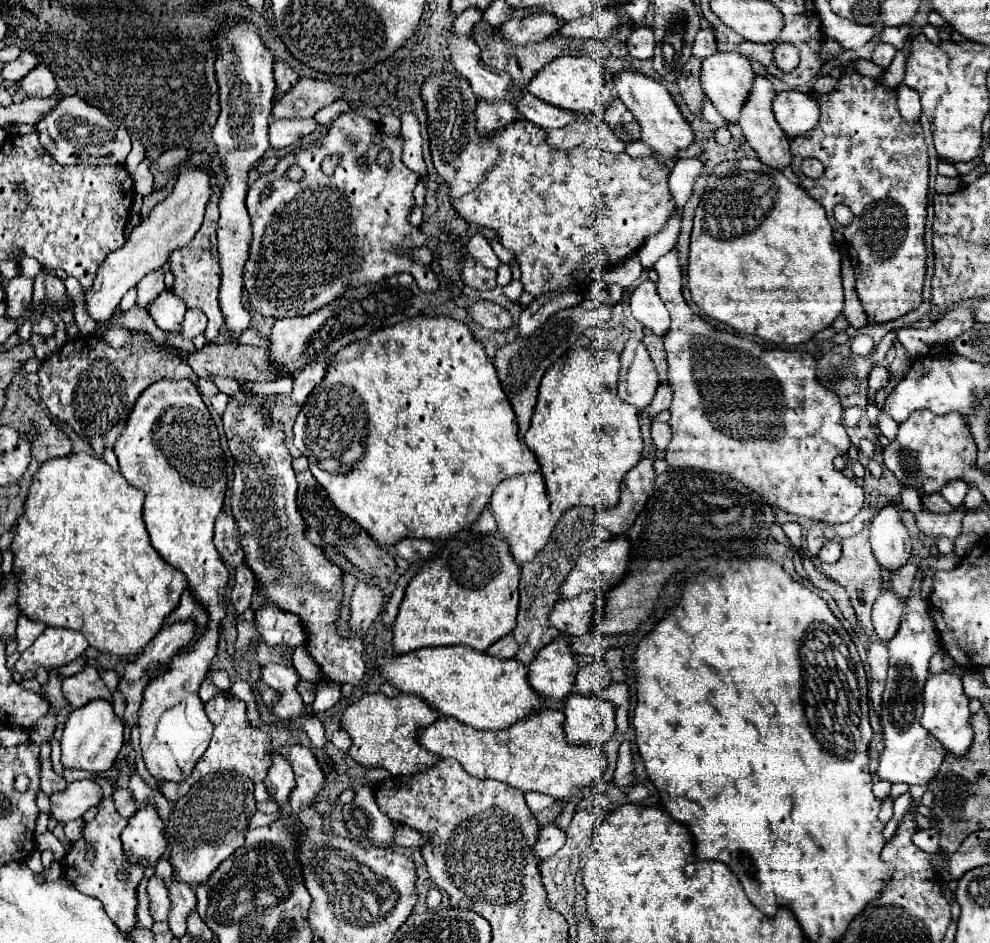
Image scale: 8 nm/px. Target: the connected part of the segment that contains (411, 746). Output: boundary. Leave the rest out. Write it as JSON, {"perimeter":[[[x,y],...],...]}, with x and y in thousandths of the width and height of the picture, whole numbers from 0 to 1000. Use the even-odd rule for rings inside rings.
{"perimeter":[[[370,736],[362,744],[354,747],[343,761],[345,774],[352,776],[356,791],[352,800],[368,814],[390,814],[396,823],[404,821],[420,821],[426,817],[432,817],[438,812],[444,804],[438,802],[432,795],[426,795],[422,789],[422,772],[432,770],[442,761],[442,755],[436,753],[426,740],[402,736],[398,740],[392,740],[388,736]]]}

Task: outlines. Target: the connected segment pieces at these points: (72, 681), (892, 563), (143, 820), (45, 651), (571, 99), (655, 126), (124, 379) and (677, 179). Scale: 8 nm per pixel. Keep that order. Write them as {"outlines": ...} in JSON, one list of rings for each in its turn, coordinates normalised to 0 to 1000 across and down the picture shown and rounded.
{"outlines":[[[[87,706],[81,715],[63,719],[63,736],[73,751],[83,751],[97,740],[113,742],[111,732],[95,706]]],[[[895,532],[885,539],[879,558],[879,577],[889,600],[905,604],[919,592],[919,568],[909,549],[909,539],[903,532]]],[[[152,853],[143,855],[133,867],[129,867],[129,876],[123,880],[121,889],[127,908],[147,920],[156,918],[168,901],[166,872]]],[[[48,664],[34,679],[34,683],[20,694],[20,700],[16,702],[16,710],[24,715],[26,710],[36,710],[40,706],[44,708],[63,706],[67,702],[77,700],[87,687],[89,681],[85,672],[79,672],[79,668]]],[[[566,59],[543,74],[531,95],[564,115],[580,117],[584,121],[598,121],[604,115],[604,102],[610,95],[610,81],[608,72],[596,59]]],[[[628,74],[626,78],[622,78],[622,95],[624,104],[638,117],[640,125],[644,127],[651,153],[657,155],[667,168],[683,168],[685,159],[691,159],[701,151],[701,138],[697,136],[695,127],[689,123],[677,98],[667,87],[646,76]]],[[[147,354],[147,367],[131,367],[115,371],[105,361],[85,356],[85,361],[71,361],[51,380],[42,382],[38,390],[40,424],[48,431],[51,439],[73,452],[73,456],[85,464],[103,486],[107,475],[113,475],[121,464],[127,445],[135,433],[137,422],[158,403],[184,403],[192,401],[198,405],[198,397],[192,388],[180,380],[156,369]]],[[[687,168],[677,185],[677,204],[683,218],[691,218],[699,204],[705,187],[711,182],[713,170],[709,168]]]]}

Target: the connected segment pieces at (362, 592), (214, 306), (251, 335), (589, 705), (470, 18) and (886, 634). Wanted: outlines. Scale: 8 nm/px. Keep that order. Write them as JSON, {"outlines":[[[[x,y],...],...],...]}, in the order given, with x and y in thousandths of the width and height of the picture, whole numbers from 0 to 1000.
{"outlines":[[[[362,617],[354,636],[352,666],[356,672],[368,672],[386,647],[388,630],[380,621]]],[[[218,187],[214,189],[214,199],[216,199],[216,206],[208,218],[208,229],[206,229],[206,235],[204,235],[200,248],[196,250],[196,255],[190,261],[176,265],[172,269],[172,288],[176,291],[174,310],[178,314],[182,314],[190,327],[200,327],[208,333],[210,346],[206,350],[206,356],[208,356],[210,365],[218,363],[220,352],[226,346],[224,329],[220,324],[220,291],[224,291],[224,284],[220,282],[220,255],[216,248],[218,235],[220,235],[220,210],[222,210],[222,199],[218,195]]],[[[251,348],[251,350],[246,350],[242,356],[240,356],[240,363],[242,365],[261,365],[261,367],[267,367],[269,369],[269,363],[271,363],[271,358],[265,358],[263,354],[261,354],[261,350],[257,350],[257,348]]],[[[576,736],[570,749],[570,778],[582,791],[608,791],[620,776],[620,749],[606,738]]],[[[475,8],[475,11],[469,11],[461,21],[459,21],[459,25],[457,25],[457,36],[459,38],[473,38],[473,36],[477,36],[477,32],[479,32],[479,28],[481,28],[481,23],[485,23],[485,19],[487,19],[487,15],[481,11],[481,8]]],[[[901,621],[889,624],[889,630],[881,643],[881,662],[891,681],[897,681],[907,670],[907,664],[909,664],[909,657],[911,657],[917,636],[919,636],[919,632],[909,634],[901,626]]]]}

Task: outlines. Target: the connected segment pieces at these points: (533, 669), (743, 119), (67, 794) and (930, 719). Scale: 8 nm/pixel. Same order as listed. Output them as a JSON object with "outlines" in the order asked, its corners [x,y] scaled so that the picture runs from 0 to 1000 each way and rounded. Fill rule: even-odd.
{"outlines":[[[[558,679],[533,706],[533,723],[549,742],[568,742],[580,730],[582,702],[572,679]]],[[[764,78],[762,85],[760,85],[760,93],[758,93],[758,100],[756,100],[756,106],[752,108],[749,112],[749,119],[747,119],[747,127],[745,131],[749,134],[749,140],[756,148],[756,153],[764,159],[764,163],[768,165],[768,170],[780,178],[790,178],[790,176],[798,176],[798,151],[794,146],[794,142],[790,140],[790,136],[786,134],[784,125],[782,125],[782,119],[780,119],[780,106],[784,102],[784,95],[782,95],[782,89],[778,83],[774,81],[768,81]]],[[[79,827],[67,834],[67,838],[51,844],[53,867],[59,872],[71,872],[81,867],[91,855],[99,855],[103,836],[93,827]]],[[[964,704],[962,710],[949,713],[949,715],[939,715],[935,719],[935,727],[931,734],[931,744],[933,744],[933,755],[929,761],[929,768],[949,785],[949,789],[956,793],[956,797],[970,802],[976,800],[976,795],[982,789],[982,772],[980,772],[980,753],[978,744],[980,740],[972,732],[972,715],[976,715],[978,708]]]]}

